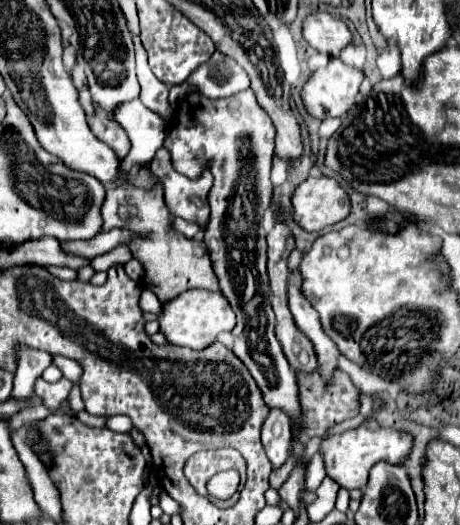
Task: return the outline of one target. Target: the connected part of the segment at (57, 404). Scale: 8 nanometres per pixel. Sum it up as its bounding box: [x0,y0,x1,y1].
[35,378,71,414]

